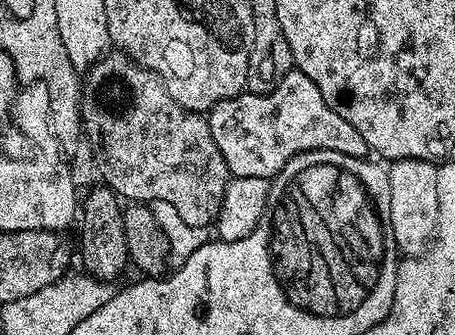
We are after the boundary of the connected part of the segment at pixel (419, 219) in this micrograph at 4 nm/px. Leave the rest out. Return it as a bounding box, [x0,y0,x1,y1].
[387,159,439,257]

